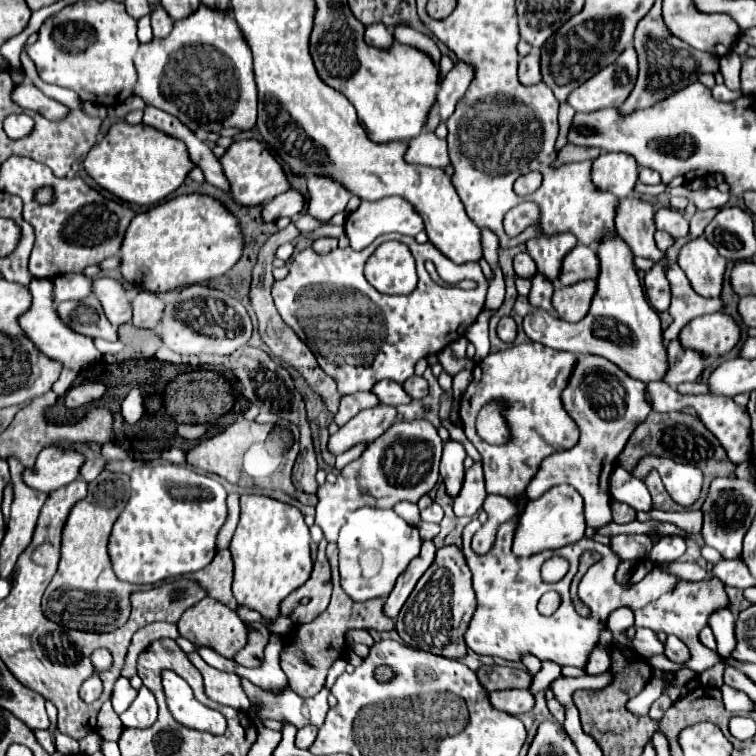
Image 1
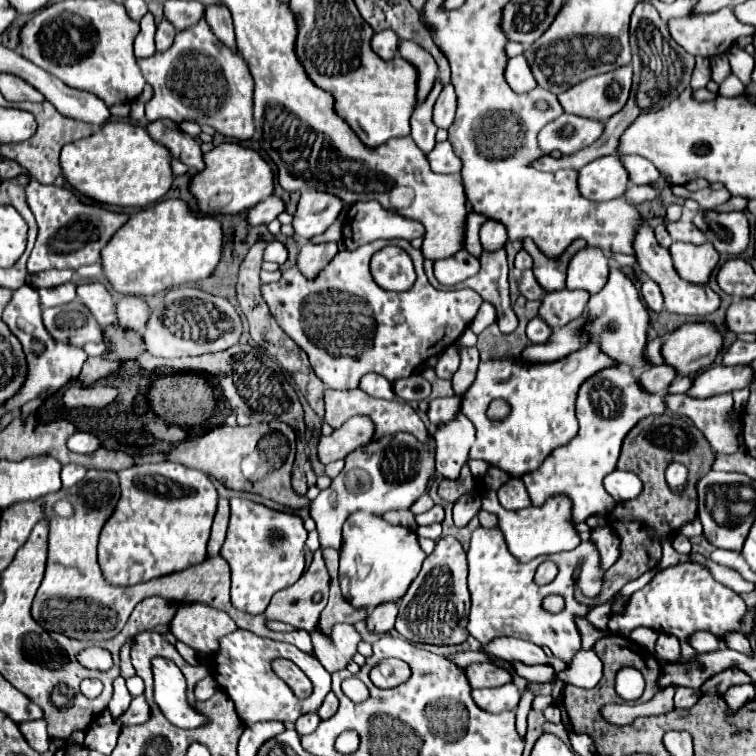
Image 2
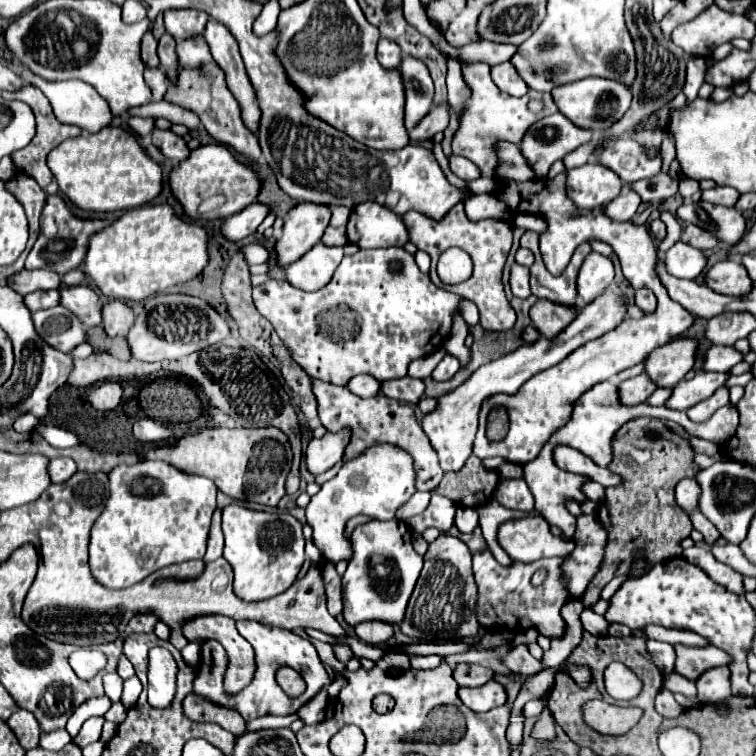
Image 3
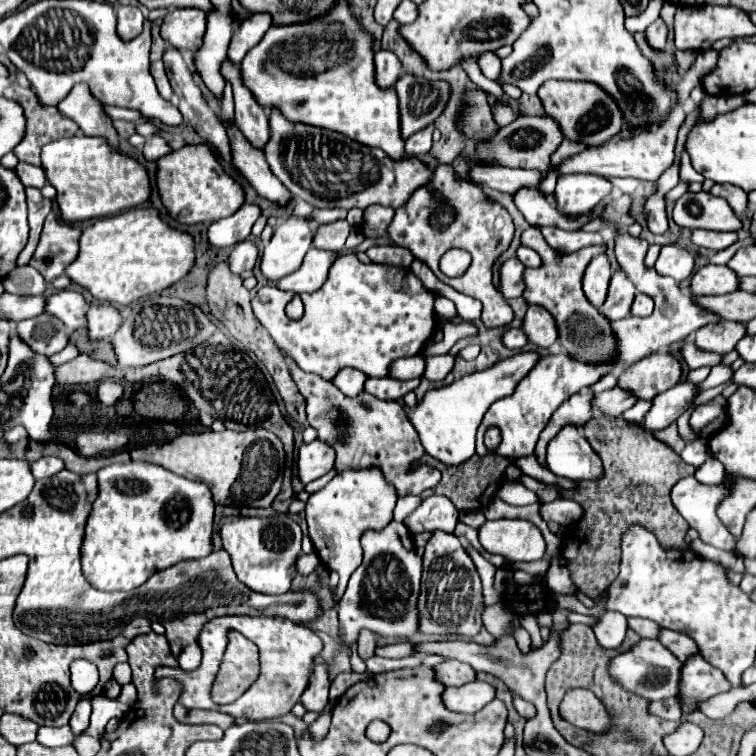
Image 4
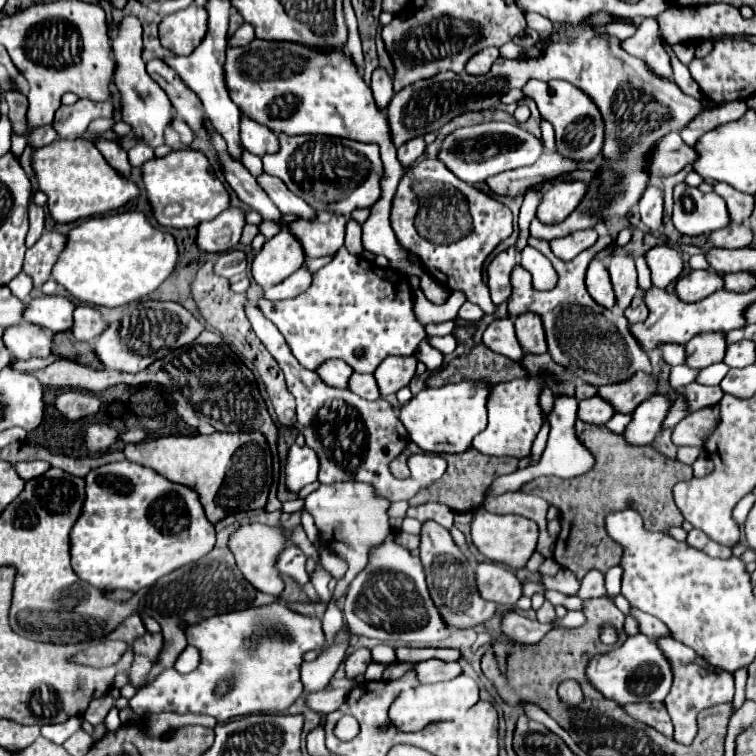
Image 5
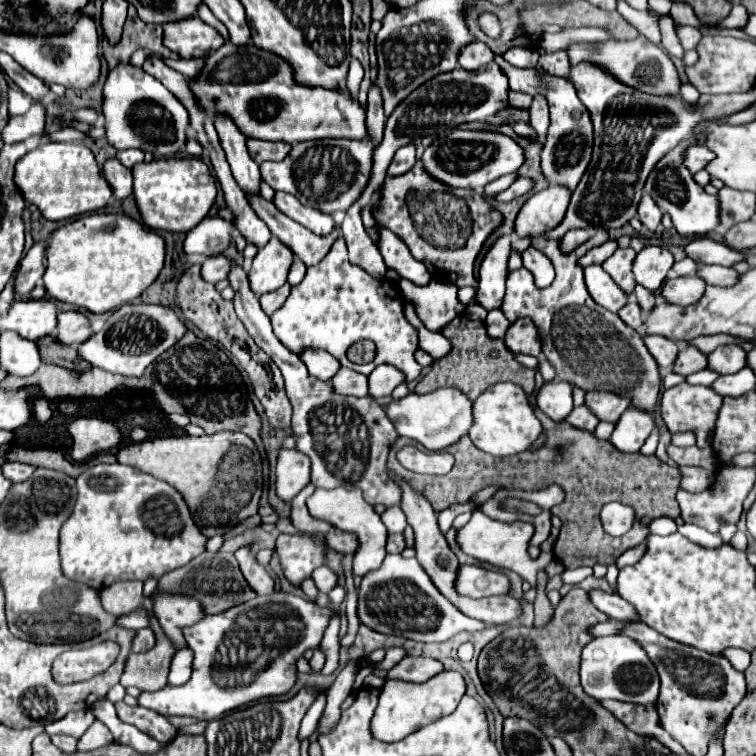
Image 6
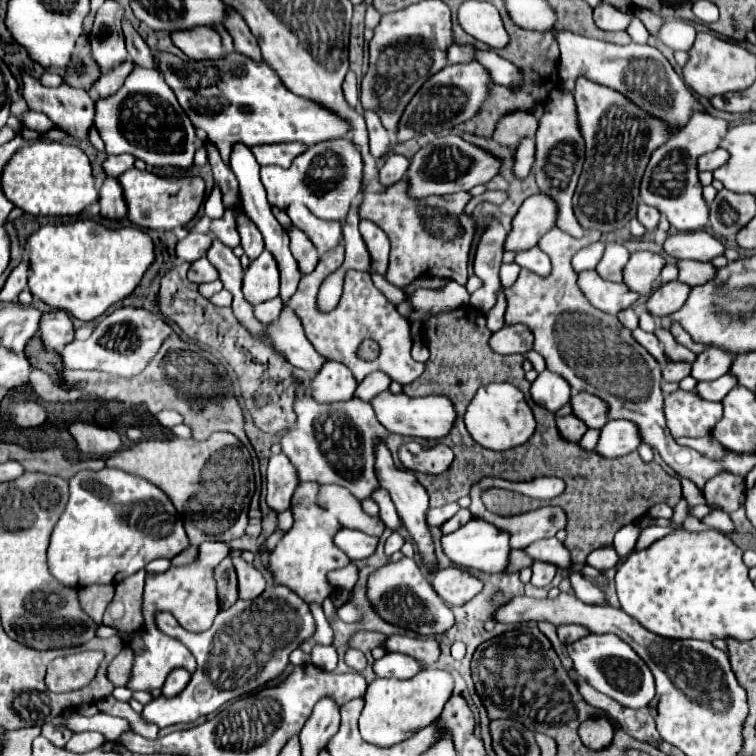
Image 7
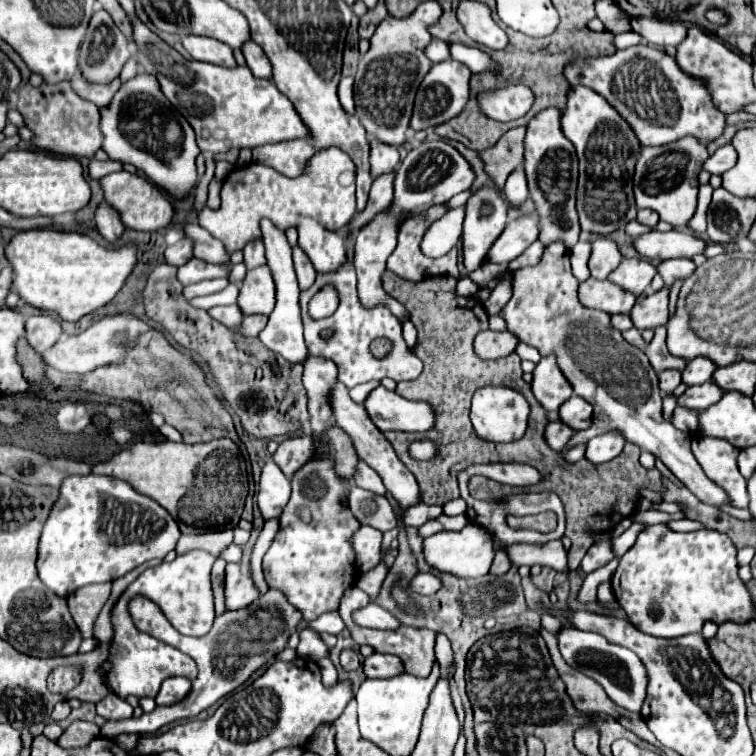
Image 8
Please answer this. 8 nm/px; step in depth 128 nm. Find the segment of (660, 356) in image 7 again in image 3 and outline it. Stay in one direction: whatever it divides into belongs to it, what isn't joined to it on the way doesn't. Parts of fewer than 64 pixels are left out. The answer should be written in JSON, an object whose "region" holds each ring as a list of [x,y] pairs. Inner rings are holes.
{"region":[[[710,346],[702,356],[702,368],[706,372],[728,372],[738,362],[742,362],[742,354],[732,346]]]}

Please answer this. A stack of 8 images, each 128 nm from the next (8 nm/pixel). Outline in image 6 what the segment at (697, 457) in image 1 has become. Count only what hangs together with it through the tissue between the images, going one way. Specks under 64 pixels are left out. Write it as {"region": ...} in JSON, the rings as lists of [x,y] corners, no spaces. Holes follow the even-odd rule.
{"region":[[[534,408],[534,414],[542,422],[542,428],[546,434],[546,442],[538,450],[524,450],[516,456],[496,458],[478,450],[472,444],[472,440],[464,436],[460,438],[460,442],[448,448],[448,452],[458,456],[458,460],[454,468],[444,476],[424,476],[424,474],[416,474],[398,466],[398,462],[394,462],[392,456],[396,456],[396,450],[400,446],[392,446],[392,452],[388,454],[388,466],[390,470],[404,476],[412,484],[412,488],[420,490],[430,500],[436,512],[448,508],[454,502],[468,502],[470,496],[482,490],[484,486],[538,490],[554,482],[560,484],[566,492],[566,500],[564,504],[558,504],[554,508],[554,514],[562,520],[562,530],[554,546],[554,556],[566,568],[594,566],[596,562],[610,564],[624,550],[640,544],[648,536],[648,524],[652,518],[658,518],[658,516],[676,518],[680,514],[680,508],[676,502],[676,492],[680,484],[678,468],[672,468],[660,462],[656,456],[644,456],[640,452],[622,454],[608,440],[598,440],[594,438],[594,434],[586,430],[578,430],[570,426],[568,422],[558,422],[558,424],[550,422],[550,418],[538,408]],[[616,500],[636,510],[632,536],[608,538],[600,524],[602,506],[608,502],[616,502]]]}

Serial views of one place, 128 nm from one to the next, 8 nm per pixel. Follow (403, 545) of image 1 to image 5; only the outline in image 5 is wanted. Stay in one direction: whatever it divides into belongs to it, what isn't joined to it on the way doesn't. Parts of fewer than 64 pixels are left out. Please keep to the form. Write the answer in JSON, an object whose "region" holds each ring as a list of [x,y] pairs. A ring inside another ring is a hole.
{"region":[[[394,534],[388,536],[388,542],[384,542],[382,546],[372,550],[368,566],[352,580],[352,584],[348,588],[346,604],[344,604],[344,618],[346,618],[346,626],[350,628],[352,634],[378,638],[380,642],[394,644],[394,646],[396,644],[412,644],[412,642],[426,646],[432,642],[446,640],[454,632],[452,626],[448,628],[448,622],[444,622],[440,610],[436,610],[436,604],[432,602],[432,598],[428,594],[426,576],[424,576],[420,558],[412,556],[406,548],[394,544]],[[334,644],[332,648],[324,650],[314,662],[302,662],[300,674],[302,674],[304,690],[308,690],[308,692],[324,690],[324,686],[334,676],[340,662],[344,660],[344,654],[346,654],[344,650],[346,648],[348,648],[348,644],[342,644],[342,646]]]}

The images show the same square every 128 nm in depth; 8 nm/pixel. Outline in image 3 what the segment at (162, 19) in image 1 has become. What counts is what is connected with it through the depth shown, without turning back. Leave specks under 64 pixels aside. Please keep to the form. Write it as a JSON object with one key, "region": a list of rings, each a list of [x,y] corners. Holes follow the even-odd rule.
{"region":[[[164,34],[158,42],[158,58],[160,58],[160,66],[166,72],[170,82],[176,82],[176,42],[170,34]]]}

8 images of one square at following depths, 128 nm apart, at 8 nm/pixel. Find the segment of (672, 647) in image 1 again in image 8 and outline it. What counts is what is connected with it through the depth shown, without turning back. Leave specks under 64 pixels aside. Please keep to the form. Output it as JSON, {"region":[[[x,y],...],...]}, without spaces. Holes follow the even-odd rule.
{"region":[[[562,626],[560,628],[560,632],[558,632],[558,648],[560,648],[560,654],[562,654],[564,662],[568,662],[572,668],[584,672],[586,676],[590,676],[598,684],[602,684],[606,694],[618,706],[622,706],[626,710],[632,710],[632,712],[640,712],[642,700],[646,696],[646,682],[648,680],[646,680],[644,664],[640,662],[640,658],[632,650],[628,650],[624,646],[610,644],[600,634],[576,630],[572,626]]]}

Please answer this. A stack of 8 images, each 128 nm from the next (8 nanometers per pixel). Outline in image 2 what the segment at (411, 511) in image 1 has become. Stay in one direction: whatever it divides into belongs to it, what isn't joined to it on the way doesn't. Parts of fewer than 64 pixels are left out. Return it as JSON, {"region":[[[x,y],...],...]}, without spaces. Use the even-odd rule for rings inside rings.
{"region":[[[398,510],[398,512],[386,512],[382,516],[386,522],[390,524],[400,524],[400,526],[406,526],[410,530],[416,530],[416,522],[414,522],[414,514],[410,510]]]}

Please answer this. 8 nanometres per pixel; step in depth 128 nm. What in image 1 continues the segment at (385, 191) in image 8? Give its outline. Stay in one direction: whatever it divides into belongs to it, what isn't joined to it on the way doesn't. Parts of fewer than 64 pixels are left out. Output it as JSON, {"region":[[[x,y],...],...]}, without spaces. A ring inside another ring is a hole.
{"region":[[[456,62],[454,68],[444,78],[440,92],[438,92],[438,112],[442,122],[446,122],[452,116],[452,110],[456,108],[456,102],[464,96],[472,80],[472,68],[464,62]]]}

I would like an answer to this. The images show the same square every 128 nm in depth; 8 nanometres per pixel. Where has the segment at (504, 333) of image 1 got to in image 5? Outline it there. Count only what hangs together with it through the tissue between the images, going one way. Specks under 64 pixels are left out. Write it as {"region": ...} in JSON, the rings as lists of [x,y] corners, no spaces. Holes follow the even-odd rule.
{"region":[[[422,158],[400,178],[400,186],[392,200],[390,222],[398,242],[420,258],[432,278],[448,290],[462,290],[470,302],[478,304],[486,314],[492,314],[496,306],[482,280],[482,264],[486,256],[512,234],[512,212],[476,186],[470,186],[468,204],[460,188],[462,182],[452,176],[440,160]],[[462,198],[466,200],[466,208]]]}

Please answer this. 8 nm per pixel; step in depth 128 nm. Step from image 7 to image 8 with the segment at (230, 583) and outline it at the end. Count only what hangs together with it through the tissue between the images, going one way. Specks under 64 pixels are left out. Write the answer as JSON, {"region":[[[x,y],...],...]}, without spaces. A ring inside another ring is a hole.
{"region":[[[218,576],[214,580],[214,604],[216,604],[216,616],[224,612],[224,576]]]}

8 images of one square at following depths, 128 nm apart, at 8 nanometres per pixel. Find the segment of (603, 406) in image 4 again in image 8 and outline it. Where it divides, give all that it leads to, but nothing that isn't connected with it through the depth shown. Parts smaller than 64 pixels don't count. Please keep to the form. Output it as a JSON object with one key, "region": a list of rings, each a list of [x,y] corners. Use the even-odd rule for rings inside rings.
{"region":[[[550,422],[548,426],[546,426],[546,430],[544,430],[544,440],[548,442],[548,446],[552,446],[552,450],[556,450],[556,452],[560,452],[560,450],[564,450],[564,446],[566,446],[566,442],[568,442],[568,438],[572,436],[572,428],[568,428],[566,424],[562,424],[562,422]]]}

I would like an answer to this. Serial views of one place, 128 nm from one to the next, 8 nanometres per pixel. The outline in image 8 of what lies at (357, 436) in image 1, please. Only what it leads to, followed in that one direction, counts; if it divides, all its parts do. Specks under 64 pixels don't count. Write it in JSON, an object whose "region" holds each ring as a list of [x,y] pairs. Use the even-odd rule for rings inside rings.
{"region":[[[268,460],[262,468],[260,490],[258,490],[258,508],[264,520],[278,518],[290,498],[290,480],[282,474],[282,470]]]}

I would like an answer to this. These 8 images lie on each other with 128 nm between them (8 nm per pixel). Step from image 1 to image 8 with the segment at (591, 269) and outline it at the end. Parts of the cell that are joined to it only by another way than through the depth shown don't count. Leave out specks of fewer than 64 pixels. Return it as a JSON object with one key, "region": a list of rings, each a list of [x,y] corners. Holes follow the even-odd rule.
{"region":[[[588,278],[586,282],[580,284],[580,302],[588,308],[604,310],[608,314],[618,314],[618,312],[630,312],[630,308],[636,302],[636,296],[632,292],[622,290],[620,286],[604,280],[594,280]]]}

